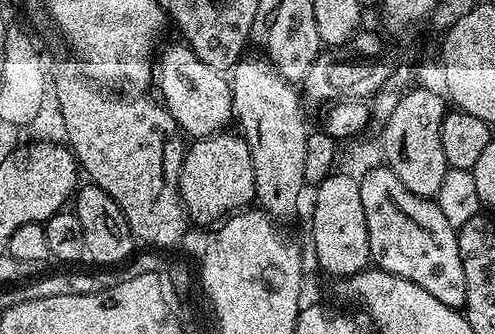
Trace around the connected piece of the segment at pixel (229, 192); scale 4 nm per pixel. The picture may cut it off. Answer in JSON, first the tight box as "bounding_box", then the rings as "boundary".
{"bounding_box":[176,133,255,223],"boundary":[[[219,133],[207,139],[193,140],[182,159],[176,186],[186,206],[189,222],[214,223],[249,208],[255,202],[252,153],[241,134]]]}

